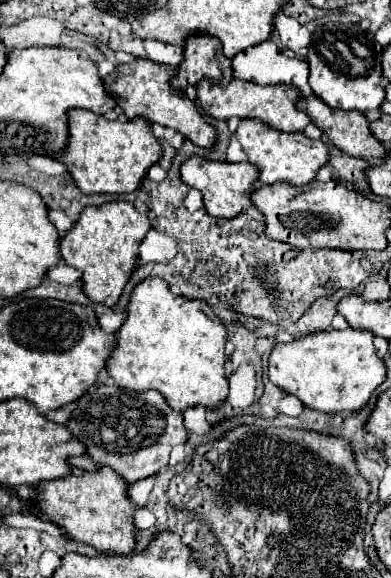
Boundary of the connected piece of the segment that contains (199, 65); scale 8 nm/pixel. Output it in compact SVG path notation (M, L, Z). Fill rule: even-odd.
M192 35L184 43L184 61L170 85L174 89L186 89L186 85L196 85L200 79L214 79L220 85L232 81L230 59L224 57L220 41L210 35Z

